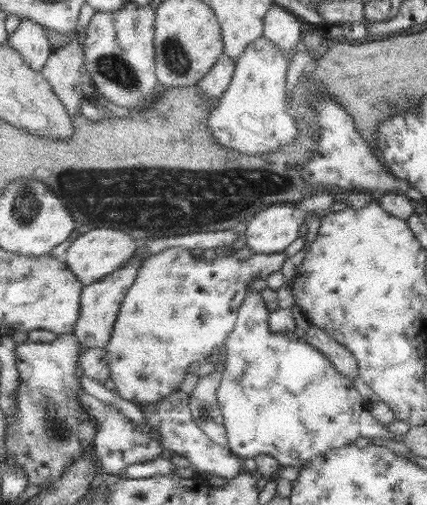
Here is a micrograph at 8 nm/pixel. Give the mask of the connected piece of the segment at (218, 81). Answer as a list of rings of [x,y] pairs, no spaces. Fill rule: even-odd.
[[[225,54],[211,69],[211,72],[198,84],[205,98],[209,100],[221,100],[235,78],[238,62],[233,61]]]

